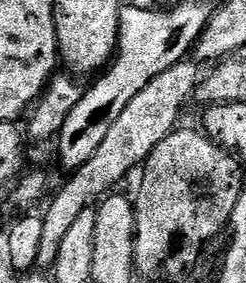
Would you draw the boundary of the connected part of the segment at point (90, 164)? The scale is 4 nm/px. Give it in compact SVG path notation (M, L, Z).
M183 60L172 64L172 68L168 68L168 72L160 72L160 76L153 78L148 84L148 88L143 88L141 92L136 92L136 96L132 96L128 108L124 108L124 112L120 112L120 116L116 119L116 124L112 124L112 128L108 128L108 136L104 136L104 144L100 144L100 148L96 148L96 153L93 154L92 160L88 160L79 170L73 171L67 177L70 179L59 188L58 195L56 195L56 190L53 197L49 199L49 202L51 201L50 207L47 208L46 214L43 213L41 215L41 220L44 224L44 233L40 239L39 267L53 267L56 256L60 252L60 243L64 241L64 236L68 236L68 228L72 228L72 224L78 219L80 212L91 209L103 195L113 191L117 187L114 185L129 170L136 169L135 171L137 171L145 163L146 158L152 152L152 148L156 148L156 144L160 144L160 140L164 140L164 136L171 134L179 125L178 113L185 108L186 101L188 103L191 101L194 89L198 87L200 81L198 66L196 63L190 61Z

